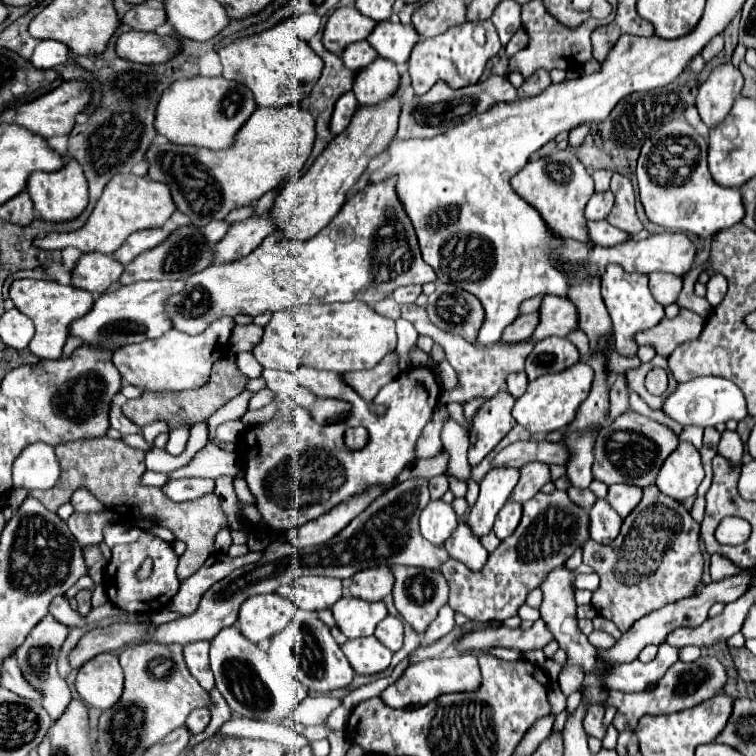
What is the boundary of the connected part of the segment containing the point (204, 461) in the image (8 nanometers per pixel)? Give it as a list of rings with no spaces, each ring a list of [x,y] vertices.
[[[208,443],[188,465],[182,469],[176,469],[169,474],[170,479],[182,479],[182,477],[208,477],[218,479],[222,475],[234,477],[238,473],[236,467],[236,453],[226,453],[214,443]]]

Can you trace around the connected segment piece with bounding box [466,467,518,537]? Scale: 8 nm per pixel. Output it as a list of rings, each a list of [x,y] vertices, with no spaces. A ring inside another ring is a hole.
[[[498,467],[490,469],[480,483],[478,501],[470,507],[466,525],[476,537],[484,537],[492,531],[498,511],[506,505],[512,489],[518,483],[518,469]]]

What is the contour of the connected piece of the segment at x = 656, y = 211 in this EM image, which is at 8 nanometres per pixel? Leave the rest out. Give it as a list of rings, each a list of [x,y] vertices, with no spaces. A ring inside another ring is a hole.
[[[684,119],[670,121],[656,135],[648,137],[638,159],[638,187],[646,217],[666,229],[710,237],[718,229],[732,227],[742,221],[744,207],[738,189],[716,185],[706,163],[706,139]]]

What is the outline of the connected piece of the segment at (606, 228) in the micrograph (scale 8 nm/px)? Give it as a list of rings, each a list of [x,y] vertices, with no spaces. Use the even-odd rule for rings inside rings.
[[[588,221],[588,237],[596,245],[618,245],[628,239],[628,233],[612,227],[608,221]]]

